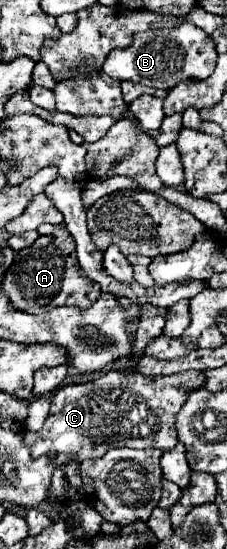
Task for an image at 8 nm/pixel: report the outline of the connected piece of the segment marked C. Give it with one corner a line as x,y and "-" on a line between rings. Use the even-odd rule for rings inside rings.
109,371
107,375
83,383
61,387
53,401
51,413
41,431
25,431
25,441
33,457
49,455
55,463
63,465
69,459
99,459
113,447
131,449
161,449
169,451
177,445
175,415
185,405
191,391
201,389
205,383
203,373
175,373
169,377
147,377
141,373
-
93,393
119,393
121,397
101,403
93,401

